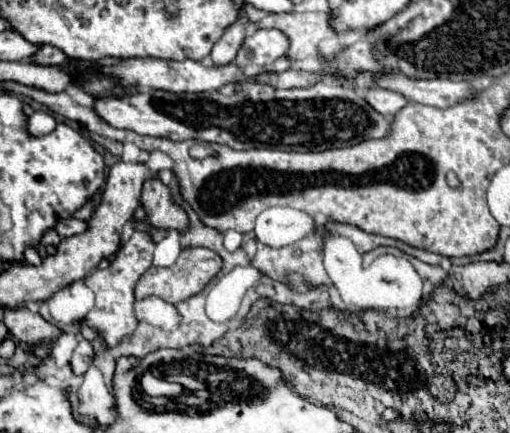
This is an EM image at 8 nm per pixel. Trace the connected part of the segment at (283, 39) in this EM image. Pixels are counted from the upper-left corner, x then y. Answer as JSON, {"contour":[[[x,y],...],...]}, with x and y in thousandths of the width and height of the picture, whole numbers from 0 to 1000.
{"contour":[[[504,67],[500,76],[480,85],[480,104],[469,113],[461,141],[465,150],[473,150],[473,159],[508,159],[520,150],[531,150],[535,141],[543,141],[547,132],[555,132],[567,113],[567,85],[547,72],[547,67]]]}

